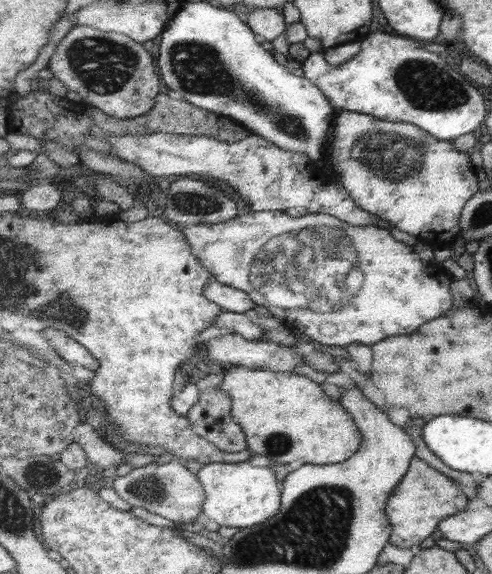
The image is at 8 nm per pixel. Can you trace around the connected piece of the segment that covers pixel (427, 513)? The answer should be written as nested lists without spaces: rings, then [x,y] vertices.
[[[415,457],[404,480],[392,492],[386,504],[386,514],[392,523],[390,542],[401,549],[415,547],[425,542],[445,518],[463,512],[471,499],[453,482],[454,480],[438,472],[427,462]]]

